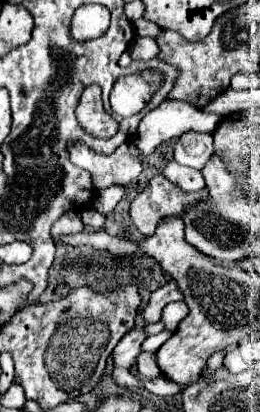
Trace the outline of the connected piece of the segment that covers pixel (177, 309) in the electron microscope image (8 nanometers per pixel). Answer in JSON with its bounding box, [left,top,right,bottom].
[161,302,189,332]

